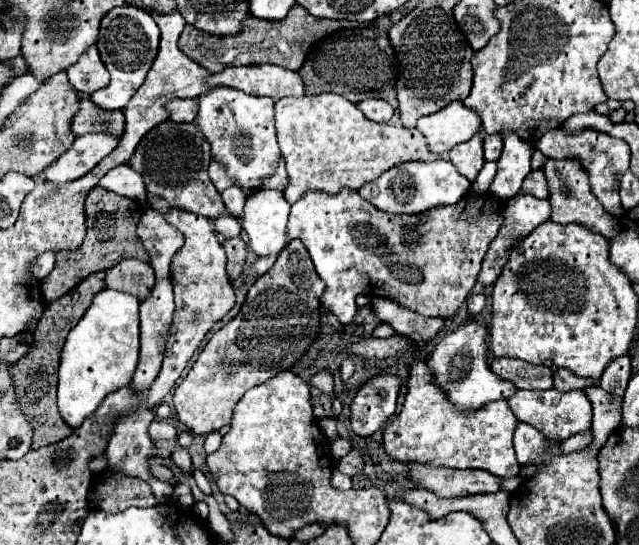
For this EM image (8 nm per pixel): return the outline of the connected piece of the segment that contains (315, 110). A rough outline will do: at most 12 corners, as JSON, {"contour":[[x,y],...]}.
{"contour":[[339,94],[275,102],[297,202],[355,190],[403,160],[443,158],[415,128]]}

